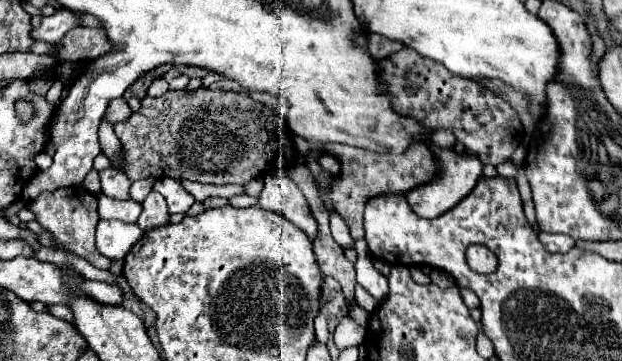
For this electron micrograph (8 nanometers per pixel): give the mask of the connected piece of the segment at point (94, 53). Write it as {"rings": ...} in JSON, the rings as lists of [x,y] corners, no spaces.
{"rings":[[[77,25],[67,35],[63,35],[55,49],[49,53],[61,61],[83,61],[83,59],[97,59],[113,51],[113,43],[109,41],[103,27],[83,27]]]}

